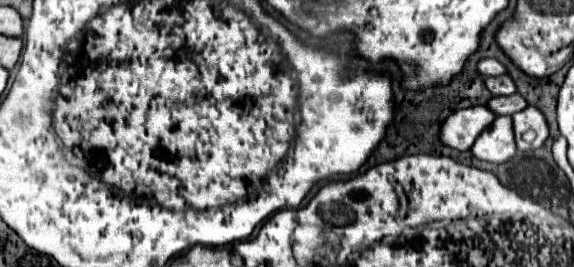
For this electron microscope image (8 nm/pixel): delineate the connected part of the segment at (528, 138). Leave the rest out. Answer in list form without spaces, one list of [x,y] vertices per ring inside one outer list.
[[[528,105],[524,111],[514,113],[512,123],[514,123],[516,147],[520,151],[538,149],[548,139],[548,123],[546,123],[544,115],[536,107]]]

